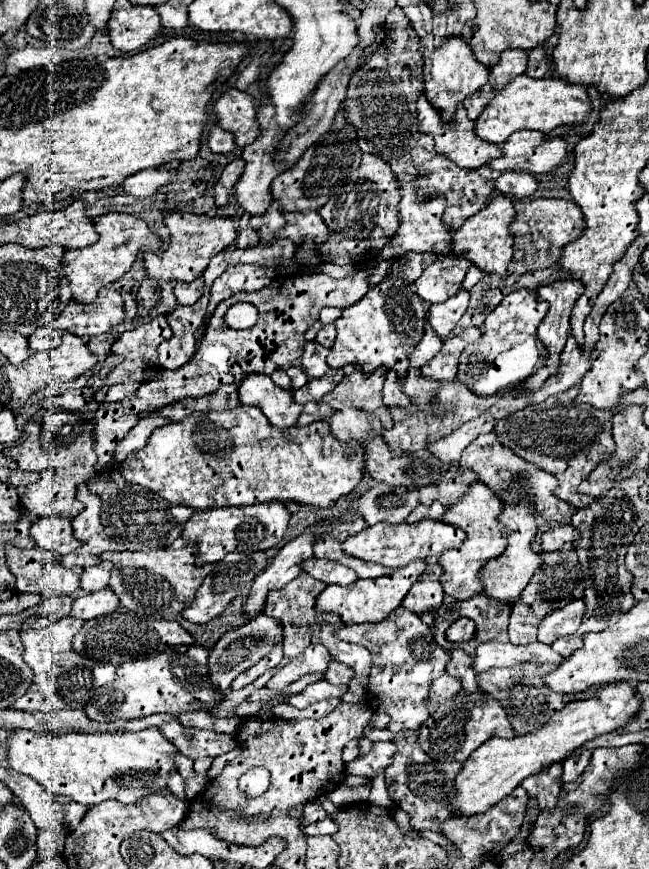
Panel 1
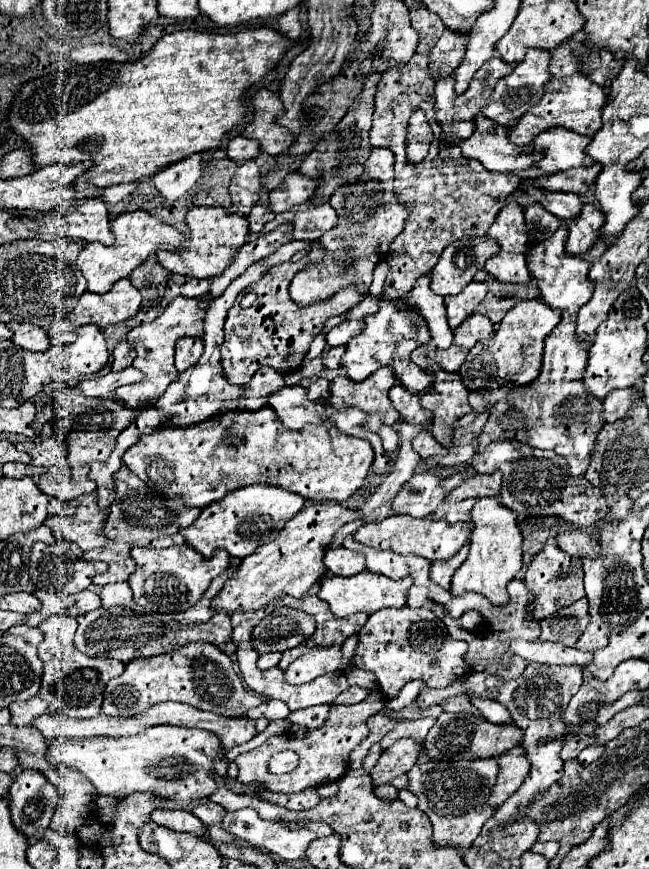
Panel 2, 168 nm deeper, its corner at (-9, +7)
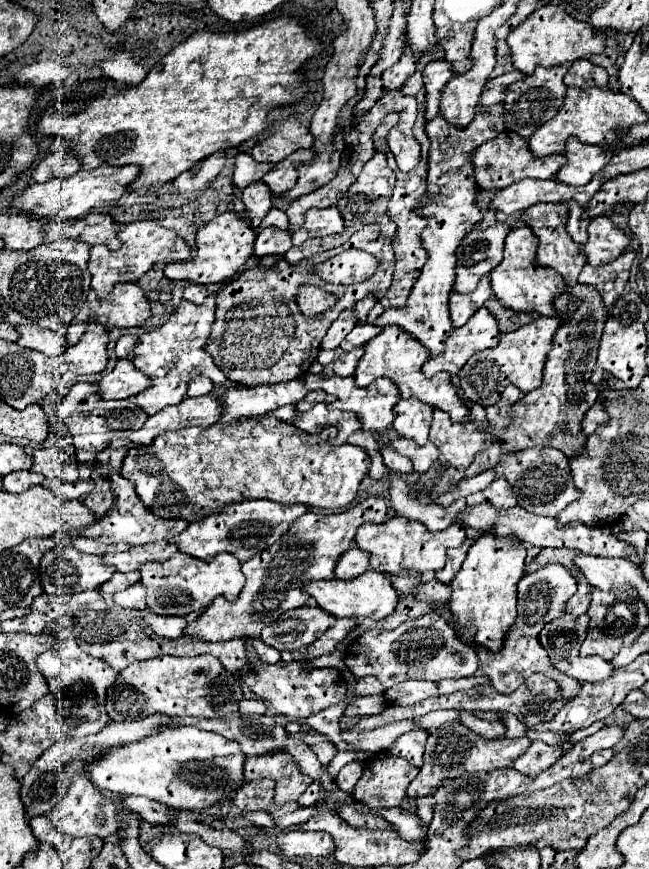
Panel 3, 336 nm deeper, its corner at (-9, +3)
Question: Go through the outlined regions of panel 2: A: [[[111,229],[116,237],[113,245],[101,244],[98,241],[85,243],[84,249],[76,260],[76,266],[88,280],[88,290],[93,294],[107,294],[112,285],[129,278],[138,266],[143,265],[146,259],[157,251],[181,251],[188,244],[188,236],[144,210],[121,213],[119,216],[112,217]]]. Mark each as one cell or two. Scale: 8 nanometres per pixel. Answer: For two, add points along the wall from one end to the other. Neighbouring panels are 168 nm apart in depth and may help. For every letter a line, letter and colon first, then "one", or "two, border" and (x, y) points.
A: one

